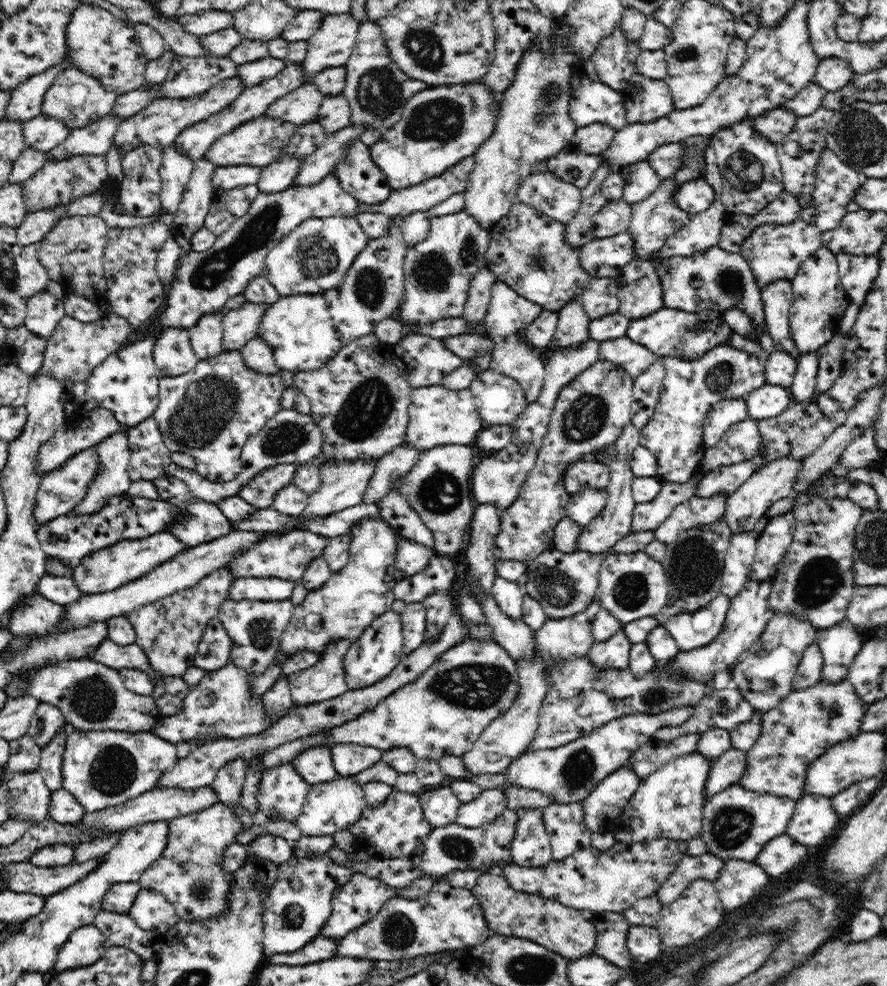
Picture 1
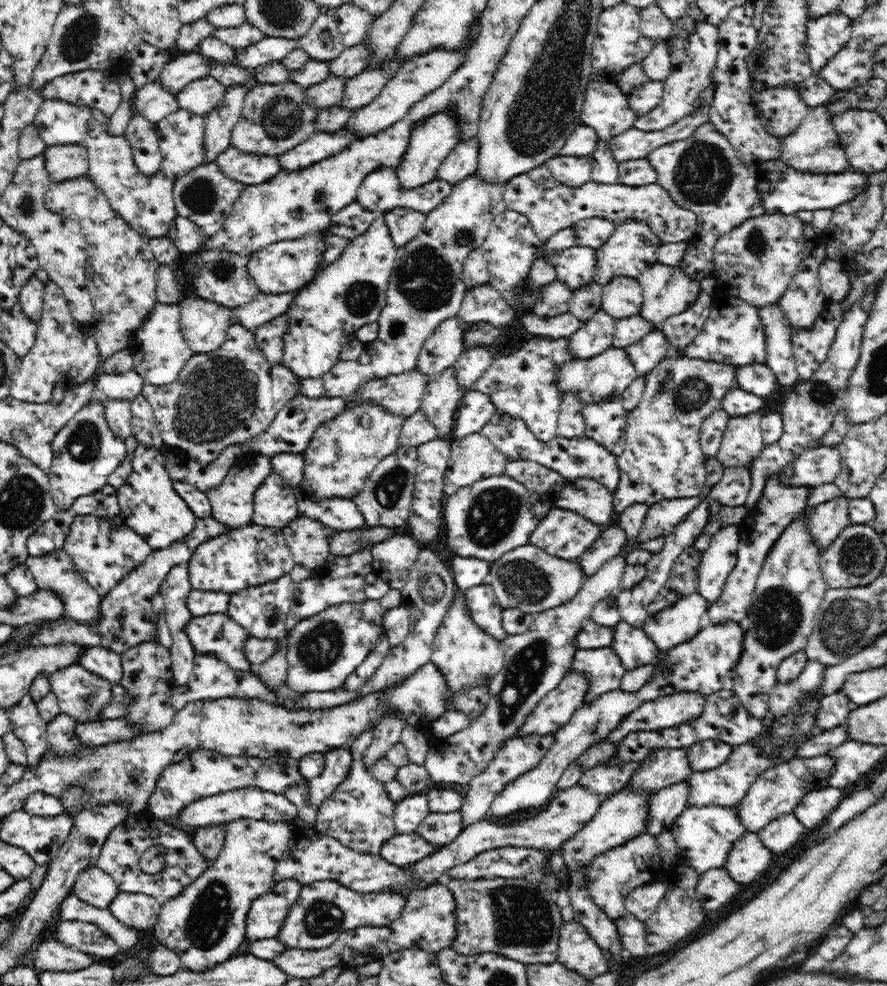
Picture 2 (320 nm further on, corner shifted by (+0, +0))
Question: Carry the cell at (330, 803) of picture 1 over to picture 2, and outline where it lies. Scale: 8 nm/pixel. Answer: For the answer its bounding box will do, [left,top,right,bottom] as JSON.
[309,749,352,809]

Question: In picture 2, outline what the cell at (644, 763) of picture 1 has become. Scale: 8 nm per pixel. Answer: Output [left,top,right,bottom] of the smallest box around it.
[574,761,638,798]

